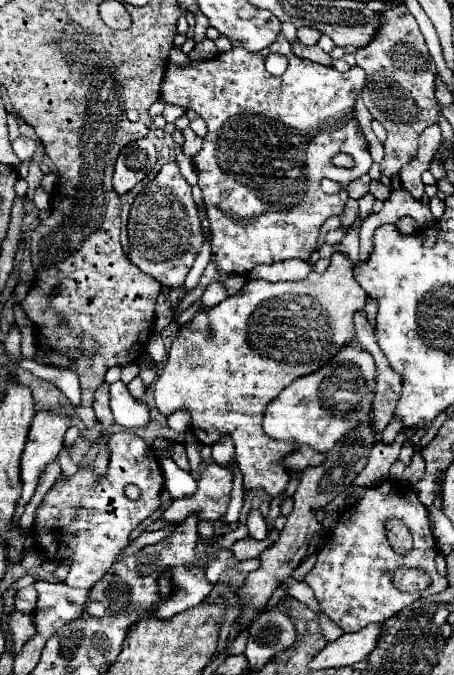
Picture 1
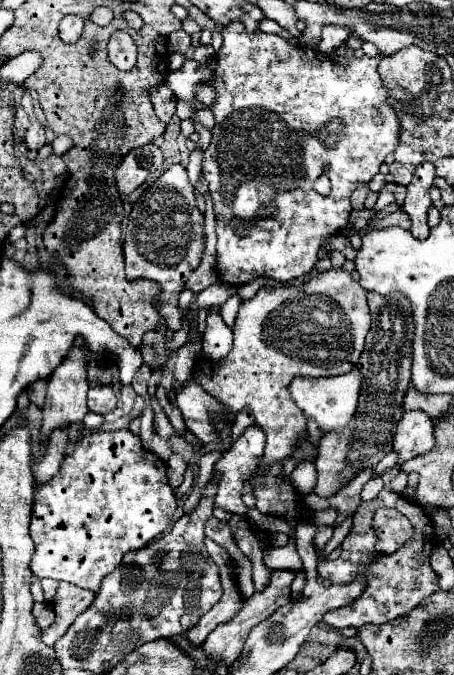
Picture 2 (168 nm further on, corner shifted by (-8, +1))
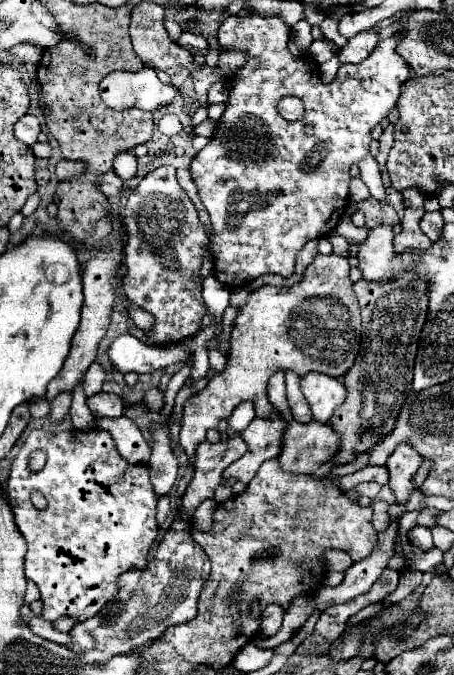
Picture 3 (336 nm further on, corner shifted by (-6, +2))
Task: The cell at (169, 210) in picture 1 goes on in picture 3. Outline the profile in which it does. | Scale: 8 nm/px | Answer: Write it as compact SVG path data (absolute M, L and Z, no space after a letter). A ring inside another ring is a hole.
M167 165L157 167L155 171L147 173L141 179L137 189L127 199L123 225L125 225L125 267L127 267L125 293L137 307L149 311L155 317L155 327L149 331L151 345L179 343L187 337L193 337L199 331L199 323L205 315L201 283L197 281L201 279L199 267L207 253L207 233L199 223L191 199L181 189L175 177L175 167Z

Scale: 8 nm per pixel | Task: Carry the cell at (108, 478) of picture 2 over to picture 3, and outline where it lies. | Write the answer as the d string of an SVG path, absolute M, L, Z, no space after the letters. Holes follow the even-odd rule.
M35 429L25 439L19 455L11 465L11 475L5 485L5 493L13 503L13 513L19 531L27 541L25 555L25 577L35 581L41 599L45 603L43 617L55 621L59 615L71 613L77 621L95 615L117 591L117 575L125 569L145 567L149 559L149 547L157 539L157 493L151 485L147 465L133 465L121 457L115 447L113 437L103 429L91 431L61 431L47 433L45 429ZM35 451L47 453L47 465L41 471L29 469L29 457ZM41 491L47 499L45 509L35 509L31 503L31 493Z

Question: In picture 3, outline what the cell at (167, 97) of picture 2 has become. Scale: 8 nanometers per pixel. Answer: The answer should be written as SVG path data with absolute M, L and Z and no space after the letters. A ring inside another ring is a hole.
M143 67L141 71L113 71L101 81L101 99L111 109L129 109L137 107L149 113L171 105L177 95L173 85L165 85L159 81L157 73L151 67Z

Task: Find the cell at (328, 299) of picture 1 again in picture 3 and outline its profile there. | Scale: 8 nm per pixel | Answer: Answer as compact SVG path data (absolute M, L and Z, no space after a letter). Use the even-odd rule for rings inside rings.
M317 255L305 269L303 281L293 287L263 285L253 291L247 305L233 323L233 341L225 371L215 375L205 387L205 415L185 415L191 425L181 427L179 443L193 461L193 449L205 441L207 429L227 419L241 401L255 405L257 417L279 417L281 413L267 397L267 385L277 371L305 375L319 371L331 377L343 377L359 353L361 313L349 279L349 261L337 255Z

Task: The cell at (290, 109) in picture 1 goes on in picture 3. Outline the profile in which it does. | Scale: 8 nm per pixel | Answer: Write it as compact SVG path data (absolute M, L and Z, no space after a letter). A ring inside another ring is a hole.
M229 15L221 27L219 27L219 43L223 49L229 49L229 51L243 51L247 55L245 59L245 65L239 67L239 71L231 77L229 81L229 97L225 101L225 113L223 117L217 121L217 129L211 137L211 141L207 143L207 147L203 147L195 159L191 161L191 175L197 183L197 189L199 189L199 197L205 205L205 209L209 211L209 217L211 217L211 223L213 223L213 231L215 231L215 237L213 237L213 275L227 287L243 287L247 283L251 283L253 279L261 277L261 275L267 275L267 273L275 273L275 275L281 275L281 277L291 277L295 273L295 257L297 253L305 247L307 241L315 239L315 237L327 237L335 231L339 219L343 217L345 209L347 209L347 199L349 199L349 183L353 179L351 175L351 165L359 163L363 157L367 157L371 153L371 131L375 125L379 125L383 119L387 119L387 115L397 107L397 101L399 101L399 89L401 85L411 77L411 69L407 65L407 61L403 57L399 57L395 53L395 45L397 45L397 37L391 37L387 41L381 41L373 51L371 55L361 61L361 63L343 63L337 71L337 77L329 83L325 83L319 75L319 69L317 69L317 63L311 59L311 57L293 57L291 51L287 49L287 43L289 43L289 27L279 19L279 17L259 17L259 15L247 15L247 17L239 17L239 15ZM285 95L293 95L293 97L299 97L303 103L305 103L305 115L301 121L287 121L279 115L277 111L277 103L279 99L283 99ZM311 125L313 127L313 133L307 135L305 133L305 127Z

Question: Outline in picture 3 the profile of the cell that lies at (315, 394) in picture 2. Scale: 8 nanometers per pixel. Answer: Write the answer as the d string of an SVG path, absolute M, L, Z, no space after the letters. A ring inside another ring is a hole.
M307 373L301 377L301 391L313 411L313 419L329 423L333 411L345 403L347 391L345 385L323 373Z

